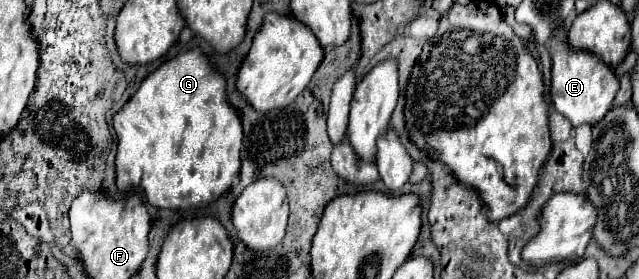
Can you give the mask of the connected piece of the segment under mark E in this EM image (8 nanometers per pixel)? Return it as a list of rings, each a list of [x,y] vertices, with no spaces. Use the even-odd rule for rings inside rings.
[[[556,30],[552,40],[552,104],[554,108],[572,120],[574,128],[580,124],[596,124],[612,108],[614,96],[620,88],[618,76],[610,70],[600,56],[592,52],[576,52],[566,44],[566,32]]]

